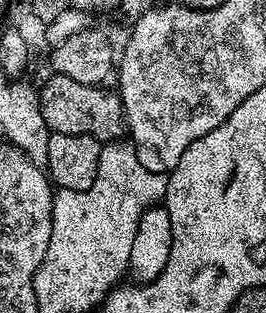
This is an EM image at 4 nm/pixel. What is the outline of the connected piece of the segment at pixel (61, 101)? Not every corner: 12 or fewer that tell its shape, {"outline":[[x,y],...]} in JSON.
{"outline":[[50,74],[40,84],[50,132],[120,140],[121,96]]}

